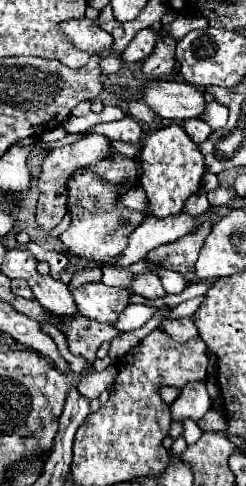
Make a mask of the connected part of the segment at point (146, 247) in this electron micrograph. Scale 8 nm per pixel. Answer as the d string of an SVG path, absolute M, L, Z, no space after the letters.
M186 213L170 215L166 219L148 217L130 233L128 249L118 257L116 265L128 267L138 261L144 261L146 255L154 251L158 245L178 241L180 237L192 233L194 229L196 229L196 217Z

